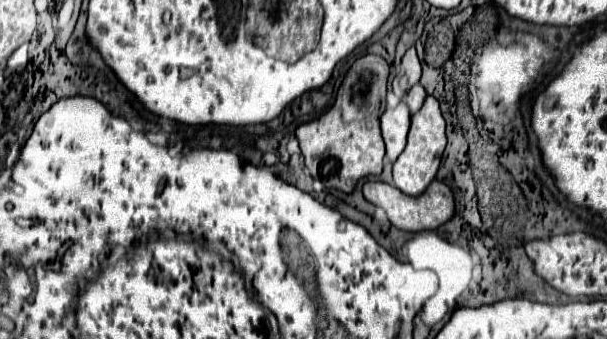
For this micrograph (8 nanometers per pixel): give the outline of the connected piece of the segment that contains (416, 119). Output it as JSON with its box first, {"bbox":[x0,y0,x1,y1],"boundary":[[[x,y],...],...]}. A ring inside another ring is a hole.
{"bbox":[394,96,446,196],"boundary":[[[426,96],[424,106],[412,114],[412,126],[408,132],[408,144],[404,148],[404,152],[398,156],[398,160],[394,162],[394,184],[408,196],[420,196],[428,184],[436,178],[438,166],[440,166],[440,158],[446,146],[446,122],[442,118],[438,100],[434,96]]]}

